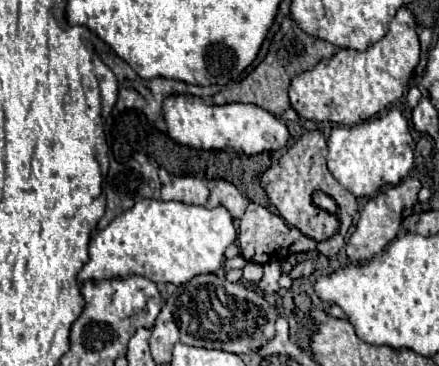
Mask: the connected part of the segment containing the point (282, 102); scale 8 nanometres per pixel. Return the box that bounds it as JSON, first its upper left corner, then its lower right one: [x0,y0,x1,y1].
[214,18,338,116]

